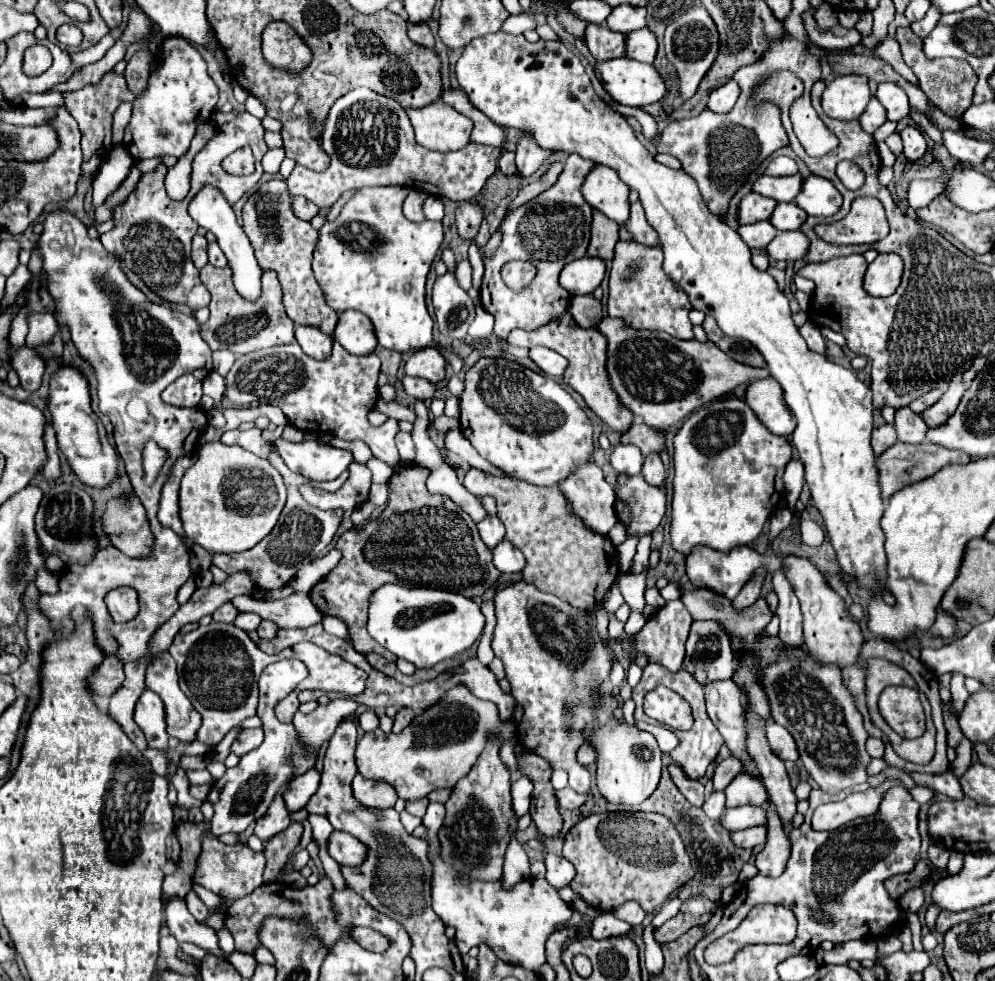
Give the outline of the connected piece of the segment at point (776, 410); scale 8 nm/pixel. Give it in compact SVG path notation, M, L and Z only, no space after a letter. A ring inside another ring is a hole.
M766 377L750 383L746 389L746 403L770 433L788 435L794 431L794 417L784 403L782 387L776 379Z

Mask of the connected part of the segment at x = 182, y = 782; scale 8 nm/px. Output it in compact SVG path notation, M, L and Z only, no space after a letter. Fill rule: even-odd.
M178 769L178 771L176 771L176 775L172 777L172 783L174 783L176 791L178 791L178 803L180 803L180 805L184 805L186 809L202 807L202 801L198 801L198 799L192 799L192 797L190 797L190 783L184 769Z

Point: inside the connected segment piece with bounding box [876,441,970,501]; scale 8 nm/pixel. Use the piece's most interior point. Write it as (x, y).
(901, 465)

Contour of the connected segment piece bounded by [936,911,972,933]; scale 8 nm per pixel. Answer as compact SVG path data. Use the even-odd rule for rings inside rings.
M940 911L938 919L936 919L936 931L940 931L940 933L946 933L946 931L948 931L952 925L956 925L956 923L962 923L962 921L968 921L968 919L972 919L972 917L966 917L962 911L960 911L960 913Z

